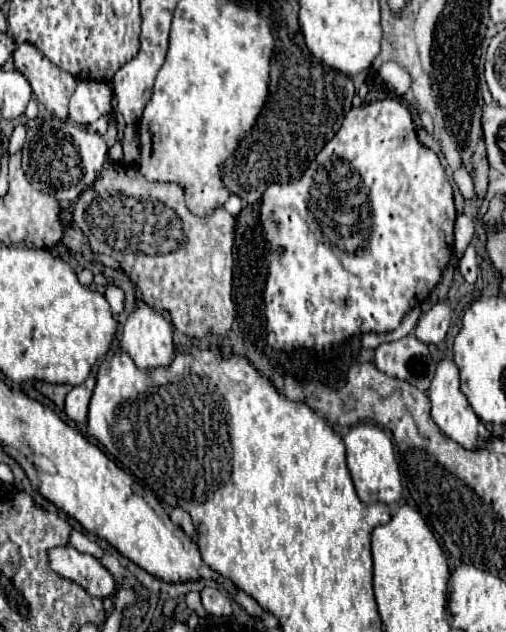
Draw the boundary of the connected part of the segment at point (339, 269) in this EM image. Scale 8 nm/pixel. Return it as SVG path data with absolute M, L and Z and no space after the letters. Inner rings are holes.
M384 99L370 105L362 105L346 113L342 127L338 133L326 143L326 147L316 155L316 159L310 163L306 173L300 181L294 183L272 183L262 197L260 207L260 223L262 223L262 235L266 241L266 287L264 287L264 317L266 317L266 341L270 347L280 351L294 351L294 349L308 349L312 353L318 353L322 357L330 355L332 351L338 351L350 337L374 331L374 333L386 333L394 331L402 317L414 307L420 305L430 291L440 283L442 271L448 267L452 259L452 247L454 247L454 221L456 221L456 209L454 209L454 197L452 187L446 179L446 173L440 165L440 159L434 151L420 145L416 137L416 129L412 125L410 111L406 105L402 105L396 99ZM284 247L284 255L278 255L278 249Z

